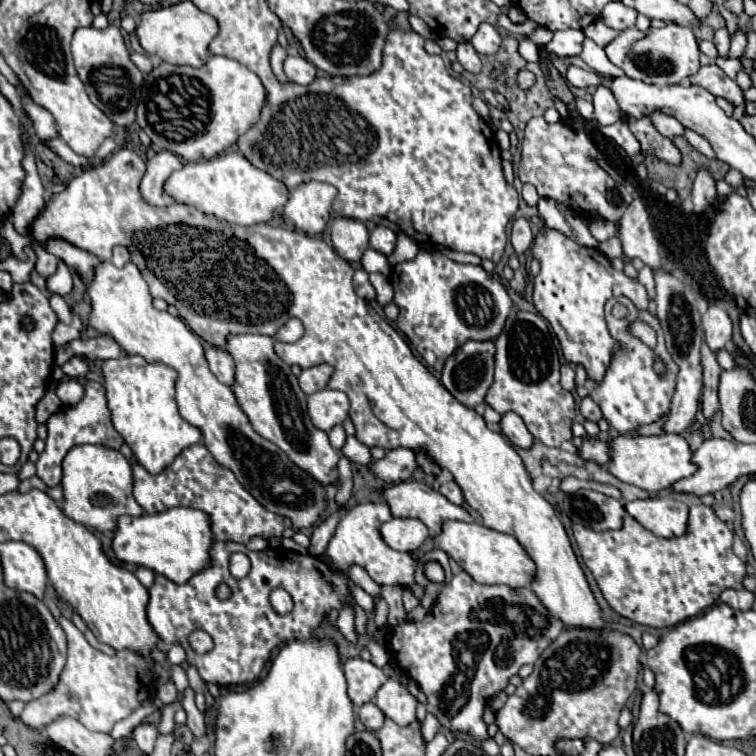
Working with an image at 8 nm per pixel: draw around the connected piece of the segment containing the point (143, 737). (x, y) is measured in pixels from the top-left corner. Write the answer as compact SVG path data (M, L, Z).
M140 723L132 729L132 735L134 735L134 741L136 745L146 753L150 755L152 749L154 749L154 743L156 743L156 737L158 737L158 725L156 723Z

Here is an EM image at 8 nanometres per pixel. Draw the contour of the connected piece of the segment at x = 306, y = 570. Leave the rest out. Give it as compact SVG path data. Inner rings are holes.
M232 541L214 543L212 565L184 585L176 585L174 581L156 573L148 593L152 593L152 605L148 601L146 613L154 633L164 645L180 643L186 649L188 665L196 667L200 677L212 685L240 685L260 679L264 665L270 661L270 655L276 647L292 639L310 639L312 629L320 625L324 613L328 613L332 607L340 609L344 601L352 599L348 581L318 557L302 555L282 547L256 553L246 549L246 545ZM236 551L248 555L252 563L250 573L244 579L234 579L228 569L230 555ZM220 583L230 587L232 595L228 599L216 597L216 587ZM276 587L288 591L294 601L292 611L286 615L276 613L268 601L270 591ZM194 629L202 629L214 639L214 649L210 653L196 655L192 651L188 645L188 635Z

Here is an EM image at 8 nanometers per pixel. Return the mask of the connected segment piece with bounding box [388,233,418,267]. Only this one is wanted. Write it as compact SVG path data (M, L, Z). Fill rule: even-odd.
M398 233L398 245L396 245L394 253L388 255L388 263L394 267L394 265L398 265L402 261L414 259L416 253L418 253L418 245L410 237L406 237L404 233Z

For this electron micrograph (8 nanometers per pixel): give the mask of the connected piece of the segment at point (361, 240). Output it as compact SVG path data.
M336 217L330 225L330 235L334 249L342 259L360 263L364 251L368 249L368 229L364 227L364 223L356 219Z

